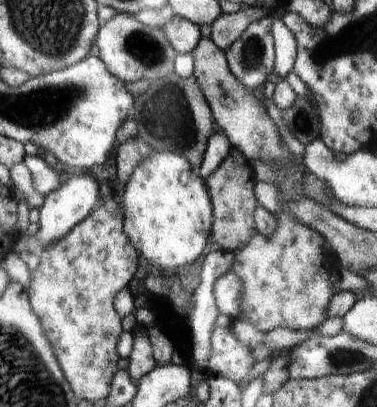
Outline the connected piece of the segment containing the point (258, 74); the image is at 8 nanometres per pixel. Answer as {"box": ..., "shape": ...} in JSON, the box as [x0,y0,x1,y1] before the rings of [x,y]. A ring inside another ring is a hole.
{"box":[225,16,274,92],"shape":[[[263,16],[252,21],[245,29],[244,34],[233,42],[225,52],[233,75],[246,87],[247,90],[260,92],[265,82],[272,78],[274,68],[274,37],[272,34],[273,17]]]}

